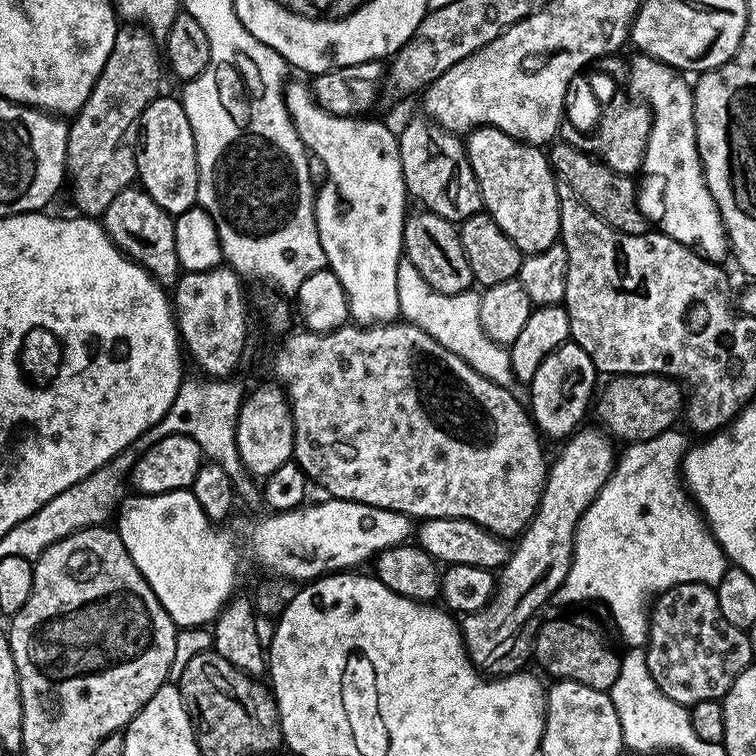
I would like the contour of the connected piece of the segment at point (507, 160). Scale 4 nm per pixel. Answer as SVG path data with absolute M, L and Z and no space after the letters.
M473 128L467 133L466 147L468 161L474 170L474 178L478 178L480 193L484 199L483 211L492 216L498 226L502 226L504 233L519 246L521 252L541 252L557 243L560 238L560 203L556 189L557 177L548 163L547 155L539 147L510 138L510 134L497 128Z

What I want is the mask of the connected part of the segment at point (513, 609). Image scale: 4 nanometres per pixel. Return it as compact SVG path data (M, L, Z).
M581 427L567 437L560 457L551 461L540 505L532 515L531 524L515 541L504 567L499 569L492 599L482 606L482 610L469 612L459 621L468 656L477 666L487 665L494 649L518 634L518 626L522 626L526 618L537 615L541 611L539 608L551 601L570 570L578 522L590 502L598 498L618 463L617 449L612 449L613 437L599 427L588 427Z

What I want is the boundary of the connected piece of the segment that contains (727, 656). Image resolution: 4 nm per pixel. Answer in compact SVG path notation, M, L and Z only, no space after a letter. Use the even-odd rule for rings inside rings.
M679 584L655 597L646 649L654 682L666 698L685 706L707 700L723 701L738 674L754 660L747 631L722 618L716 589L706 584Z

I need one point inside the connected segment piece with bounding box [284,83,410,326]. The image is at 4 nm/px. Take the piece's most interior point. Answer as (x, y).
(362, 234)

